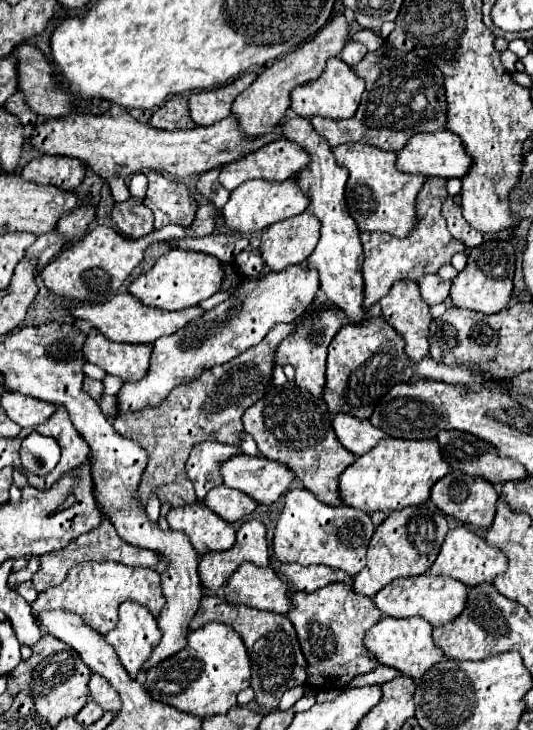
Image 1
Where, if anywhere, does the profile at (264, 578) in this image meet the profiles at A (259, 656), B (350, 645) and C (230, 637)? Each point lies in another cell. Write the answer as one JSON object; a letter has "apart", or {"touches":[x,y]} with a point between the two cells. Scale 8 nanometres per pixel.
{"A":{"touches":[251,606]},"B":{"touches":[292,603]},"C":"apart"}

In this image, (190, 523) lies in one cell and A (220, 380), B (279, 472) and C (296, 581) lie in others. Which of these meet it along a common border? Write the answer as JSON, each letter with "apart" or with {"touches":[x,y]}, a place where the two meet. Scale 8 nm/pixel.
{"A":{"touches":[184,504]},"B":"apart","C":"apart"}

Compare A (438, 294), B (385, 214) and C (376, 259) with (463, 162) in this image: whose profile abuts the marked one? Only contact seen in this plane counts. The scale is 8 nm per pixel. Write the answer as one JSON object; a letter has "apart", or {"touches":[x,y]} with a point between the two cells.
{"A":"apart","B":{"touches":[407,172]},"C":{"touches":[437,176]}}

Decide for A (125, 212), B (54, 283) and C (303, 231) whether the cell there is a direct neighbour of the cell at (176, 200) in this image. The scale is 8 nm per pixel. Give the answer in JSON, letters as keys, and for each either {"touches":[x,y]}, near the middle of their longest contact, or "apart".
{"A":{"touches":[151,212]},"B":{"touches":[179,225]},"C":"apart"}

